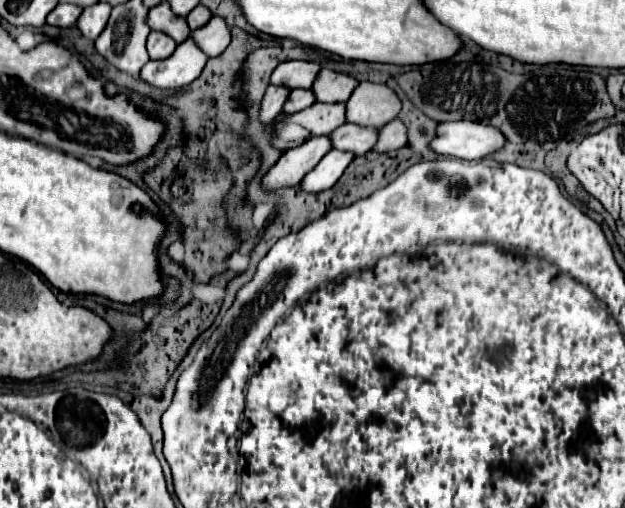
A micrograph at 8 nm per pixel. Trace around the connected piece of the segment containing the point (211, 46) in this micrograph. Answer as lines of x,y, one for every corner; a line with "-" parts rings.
213,17
205,27
193,31
191,37
209,57
217,57
231,43
231,29
223,17

